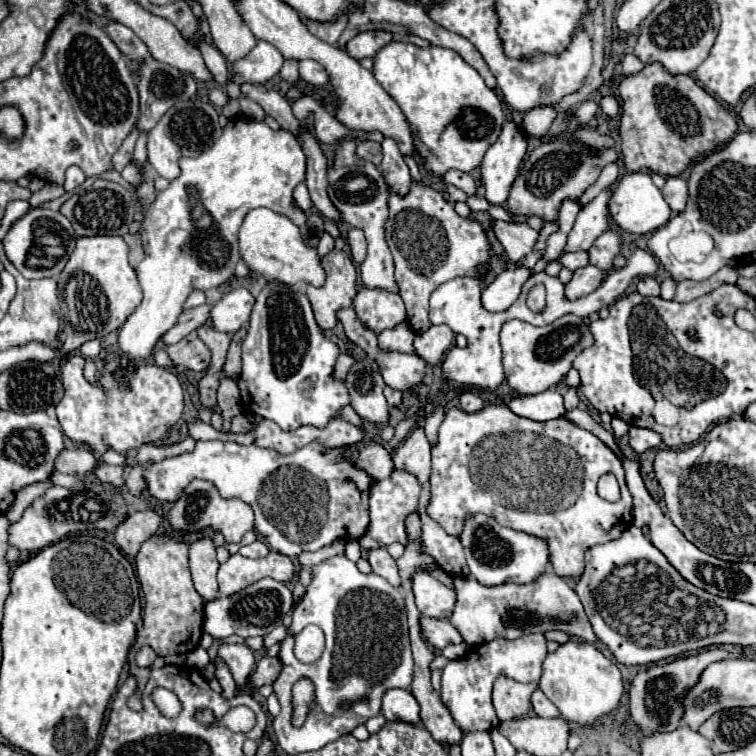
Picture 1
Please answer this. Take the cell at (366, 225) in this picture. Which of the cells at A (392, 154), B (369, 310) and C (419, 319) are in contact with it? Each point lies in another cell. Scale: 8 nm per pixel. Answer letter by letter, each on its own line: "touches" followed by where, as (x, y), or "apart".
A: touches (384, 177)
B: touches (380, 288)
C: touches (387, 242)

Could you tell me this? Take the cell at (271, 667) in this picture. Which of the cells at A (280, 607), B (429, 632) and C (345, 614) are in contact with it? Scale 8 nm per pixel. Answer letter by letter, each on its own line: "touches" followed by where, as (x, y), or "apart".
A: apart
B: apart
C: touches (282, 669)

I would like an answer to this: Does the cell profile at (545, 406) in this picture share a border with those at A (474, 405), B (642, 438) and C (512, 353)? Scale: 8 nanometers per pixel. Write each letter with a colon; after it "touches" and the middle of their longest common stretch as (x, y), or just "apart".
A: apart
B: apart
C: touches (536, 393)

